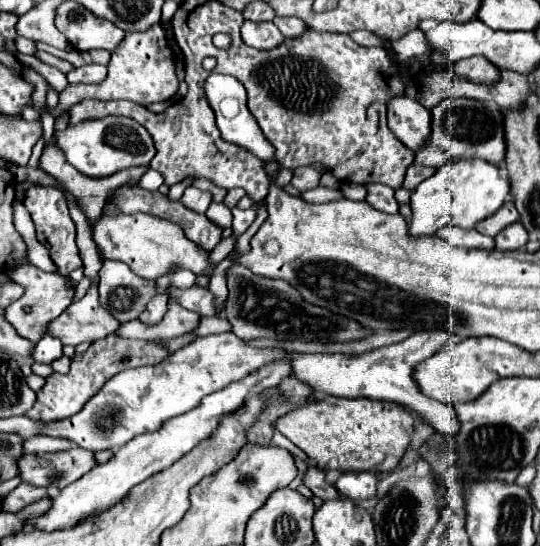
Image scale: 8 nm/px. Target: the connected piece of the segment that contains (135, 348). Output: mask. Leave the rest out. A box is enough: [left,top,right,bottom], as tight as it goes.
[27,336,169,422]

